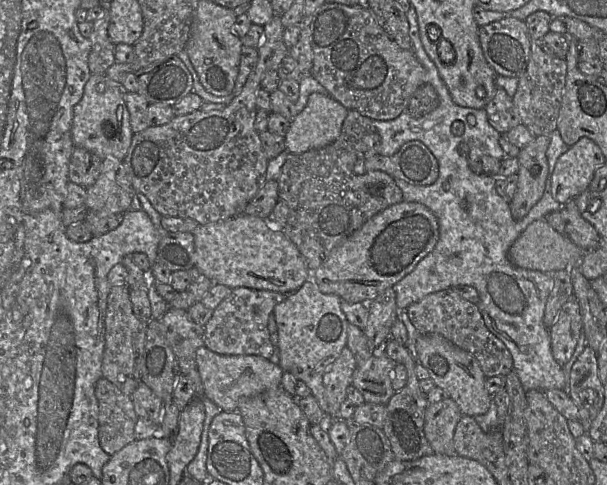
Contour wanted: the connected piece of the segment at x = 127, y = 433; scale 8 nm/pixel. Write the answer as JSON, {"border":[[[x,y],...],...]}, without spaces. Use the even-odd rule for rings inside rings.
{"border":[[[106,378],[95,385],[99,405],[99,441],[101,448],[110,456],[135,441],[138,415],[132,398],[123,394]]]}

